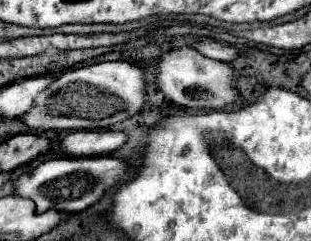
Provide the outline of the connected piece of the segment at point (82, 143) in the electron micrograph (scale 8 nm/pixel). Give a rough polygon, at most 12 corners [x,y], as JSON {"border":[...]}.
{"border":[[75,131],[57,143],[73,157],[107,155],[123,131]]}

